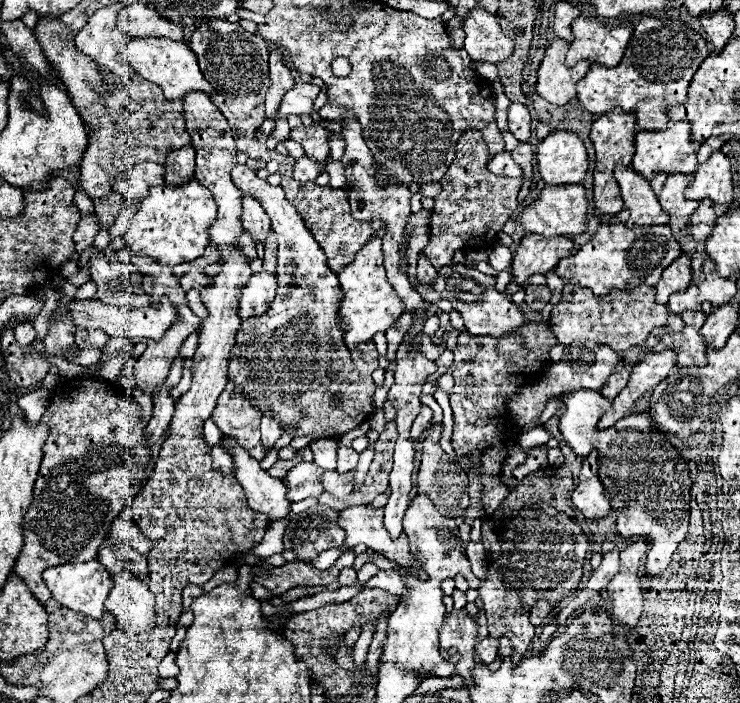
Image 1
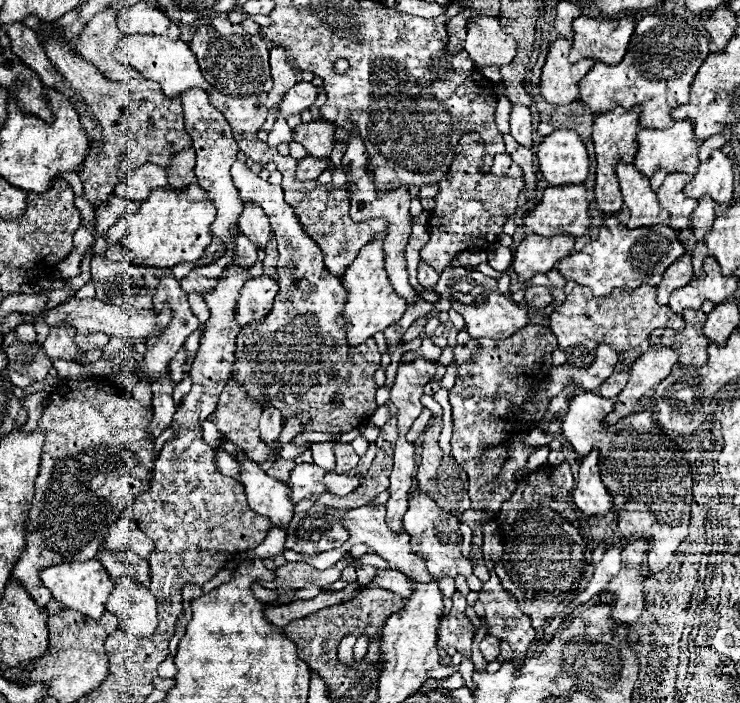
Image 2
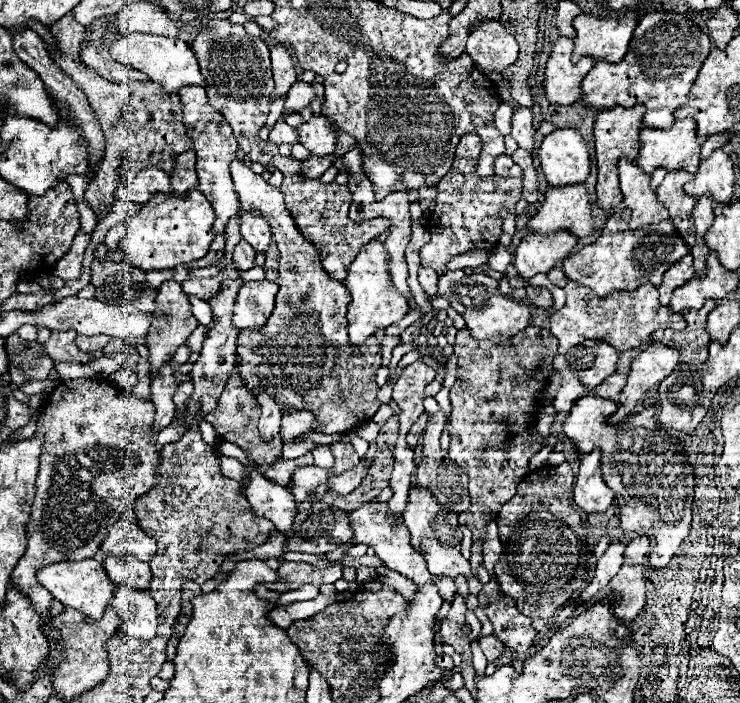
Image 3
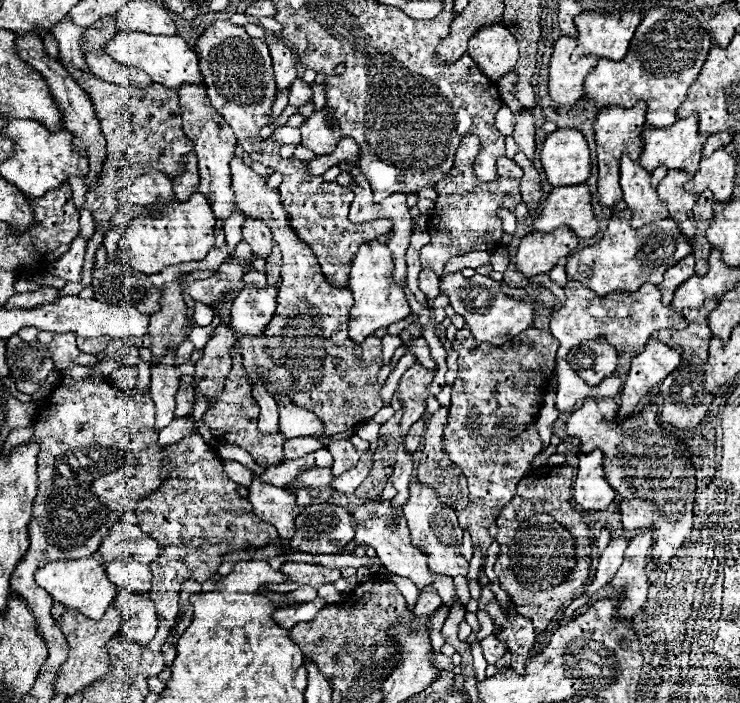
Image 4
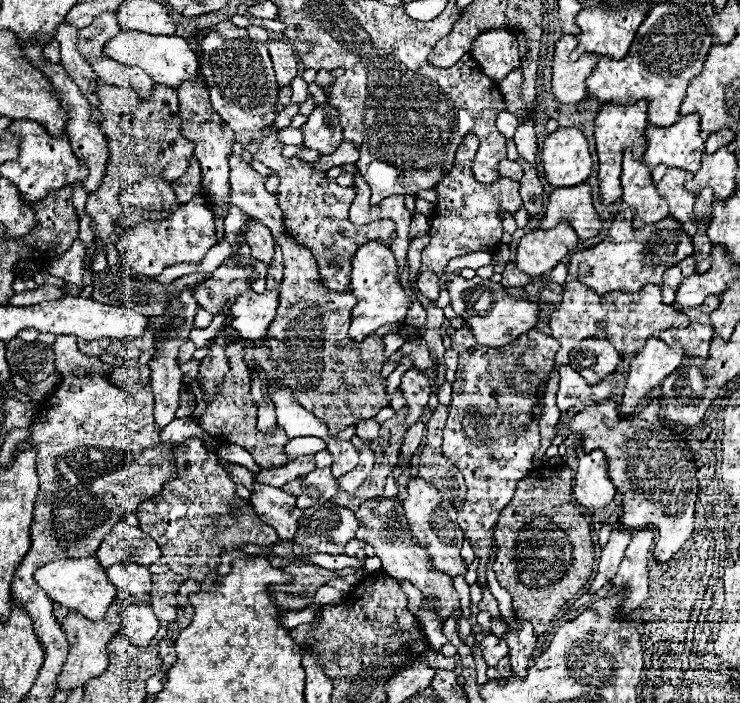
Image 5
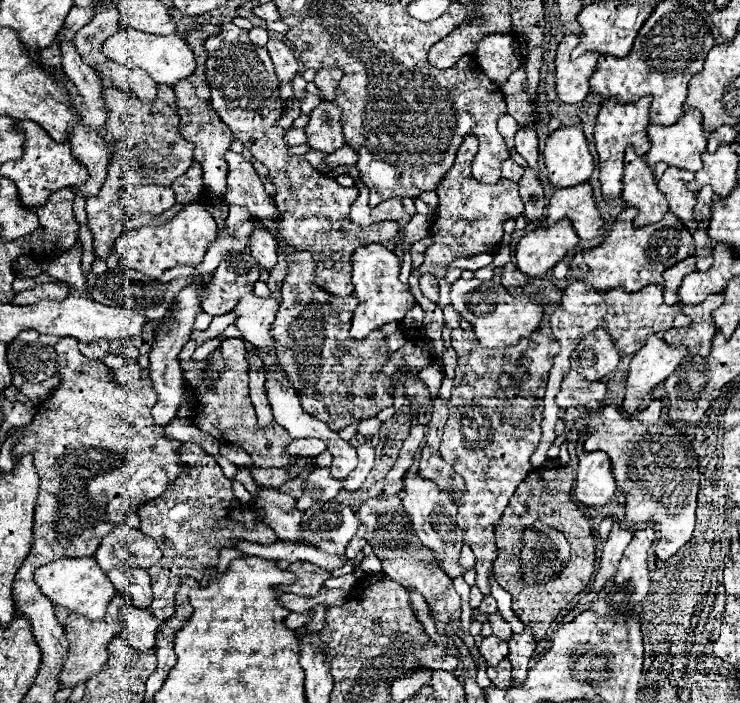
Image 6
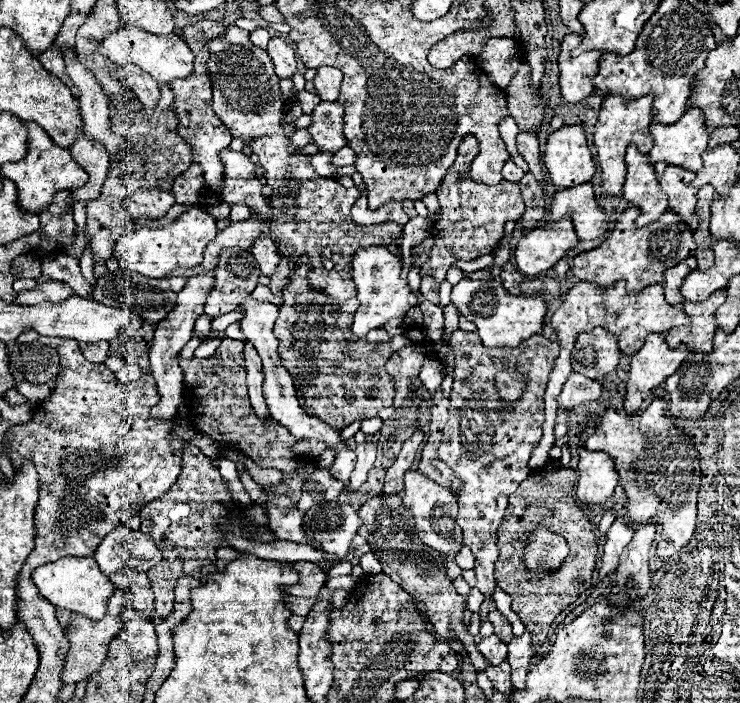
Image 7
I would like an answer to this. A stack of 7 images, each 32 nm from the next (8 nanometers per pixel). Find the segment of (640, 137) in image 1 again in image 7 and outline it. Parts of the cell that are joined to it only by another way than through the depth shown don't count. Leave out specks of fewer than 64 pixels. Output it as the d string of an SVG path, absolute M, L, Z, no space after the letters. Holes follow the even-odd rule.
M690 106L684 112L684 116L678 122L674 122L674 124L652 124L650 126L650 132L654 136L654 146L648 152L650 164L656 164L658 160L664 160L666 164L674 164L674 166L680 166L680 168L688 168L692 172L698 172L702 168L700 154L708 148L710 132L706 128L704 114L702 114L700 108Z

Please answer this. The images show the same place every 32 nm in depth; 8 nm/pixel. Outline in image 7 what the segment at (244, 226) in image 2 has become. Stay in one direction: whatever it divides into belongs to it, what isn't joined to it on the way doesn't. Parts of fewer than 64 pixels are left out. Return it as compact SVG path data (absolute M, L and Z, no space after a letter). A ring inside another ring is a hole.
M260 236L252 244L252 256L254 256L254 260L260 266L260 274L262 276L268 276L268 278L274 274L278 262L280 262L280 256L276 254L274 242L270 238L266 238L266 236Z

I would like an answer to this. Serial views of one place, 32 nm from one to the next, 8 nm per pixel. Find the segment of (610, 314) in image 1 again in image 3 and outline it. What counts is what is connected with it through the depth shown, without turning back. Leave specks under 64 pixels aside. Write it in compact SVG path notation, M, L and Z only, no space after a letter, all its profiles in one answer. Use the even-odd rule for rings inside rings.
M568 282L564 286L566 304L550 316L550 332L560 340L558 354L566 354L568 348L582 344L582 340L606 340L618 352L626 352L632 348L640 348L648 342L650 334L660 328L682 330L686 320L682 314L672 312L670 306L662 306L658 302L660 294L658 288L652 284L644 284L634 292L628 290L614 290L608 296L596 296L590 288Z

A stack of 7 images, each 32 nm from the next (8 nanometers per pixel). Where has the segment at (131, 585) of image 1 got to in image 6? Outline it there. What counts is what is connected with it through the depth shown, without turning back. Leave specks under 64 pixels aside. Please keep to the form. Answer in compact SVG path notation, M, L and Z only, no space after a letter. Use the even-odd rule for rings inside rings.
M122 608L120 612L124 628L120 638L130 644L138 654L150 654L156 648L156 628L158 622L150 610L140 608Z

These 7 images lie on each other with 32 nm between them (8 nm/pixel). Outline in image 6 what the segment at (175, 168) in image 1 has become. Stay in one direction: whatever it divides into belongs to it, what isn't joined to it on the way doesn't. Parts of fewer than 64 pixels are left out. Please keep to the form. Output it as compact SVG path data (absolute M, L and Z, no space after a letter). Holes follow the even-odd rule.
M192 164L186 174L178 176L172 184L172 190L176 194L176 202L180 204L192 204L200 198L204 192L204 182L202 182L202 168L200 164Z

